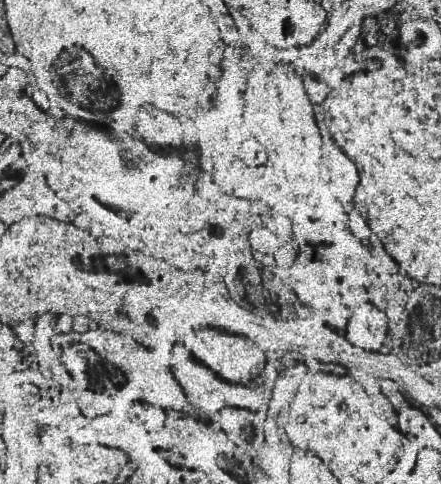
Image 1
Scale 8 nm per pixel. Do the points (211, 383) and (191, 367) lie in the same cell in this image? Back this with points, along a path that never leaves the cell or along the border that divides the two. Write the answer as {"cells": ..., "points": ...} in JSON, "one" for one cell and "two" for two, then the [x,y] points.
{"cells":"one","points":[[201,376]]}

